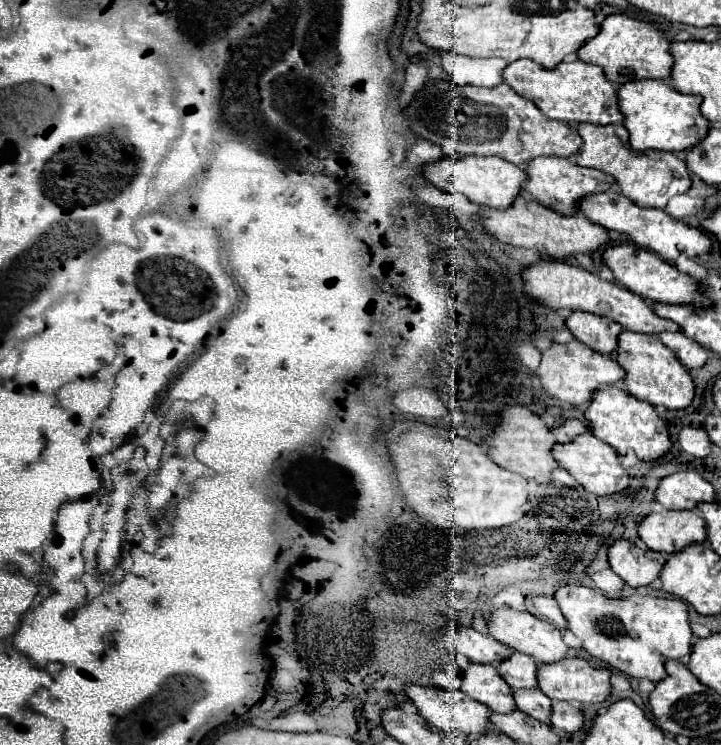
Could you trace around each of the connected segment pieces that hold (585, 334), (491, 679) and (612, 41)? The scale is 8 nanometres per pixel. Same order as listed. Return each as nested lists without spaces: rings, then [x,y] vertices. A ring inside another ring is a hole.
[[[579,310],[567,318],[567,328],[577,340],[585,342],[591,350],[597,350],[599,354],[615,352],[617,338],[623,332],[623,326],[613,322],[611,318]]]
[[[471,664],[463,672],[463,688],[461,690],[467,696],[489,706],[489,710],[493,710],[493,712],[509,714],[509,712],[517,710],[515,700],[513,700],[513,690],[501,678],[497,666]]]
[[[611,14],[603,20],[601,34],[585,42],[585,46],[581,48],[581,52],[577,52],[577,56],[583,62],[603,66],[607,78],[617,84],[627,84],[643,78],[667,80],[675,64],[673,54],[669,52],[669,44],[671,44],[671,38],[661,28],[629,18],[625,14]]]

